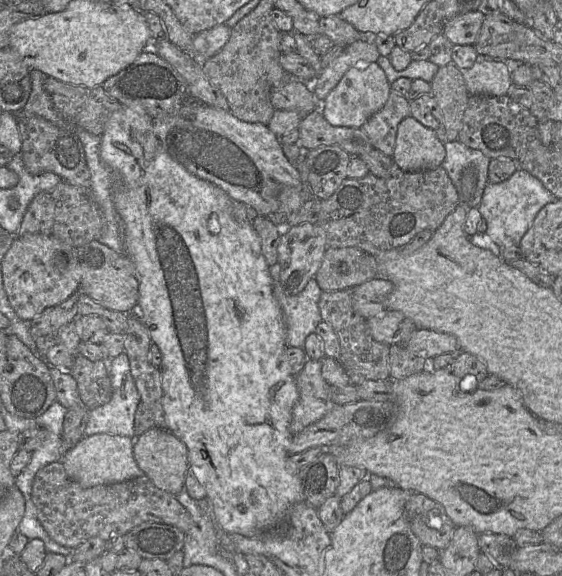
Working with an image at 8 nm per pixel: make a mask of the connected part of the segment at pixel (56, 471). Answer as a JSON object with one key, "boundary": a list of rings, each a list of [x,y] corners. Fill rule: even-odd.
{"boundary":[[[60,460],[36,473],[31,497],[38,520],[49,537],[67,548],[76,548],[92,537],[107,541],[125,535],[146,522],[169,524],[185,534],[193,527],[192,518],[184,506],[173,495],[157,488],[146,475],[124,482],[83,488],[67,476]]]}

